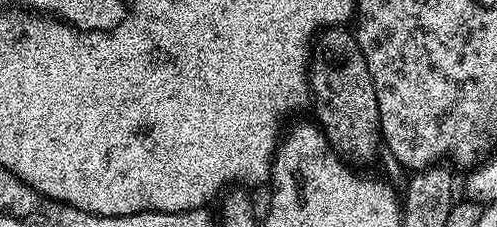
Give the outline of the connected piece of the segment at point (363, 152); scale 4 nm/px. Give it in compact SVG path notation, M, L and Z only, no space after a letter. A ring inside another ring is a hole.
M348 27L326 28L314 39L309 57L309 90L316 123L338 156L357 166L375 159L377 147L383 144L375 82L371 82L371 70L367 70L356 35Z

